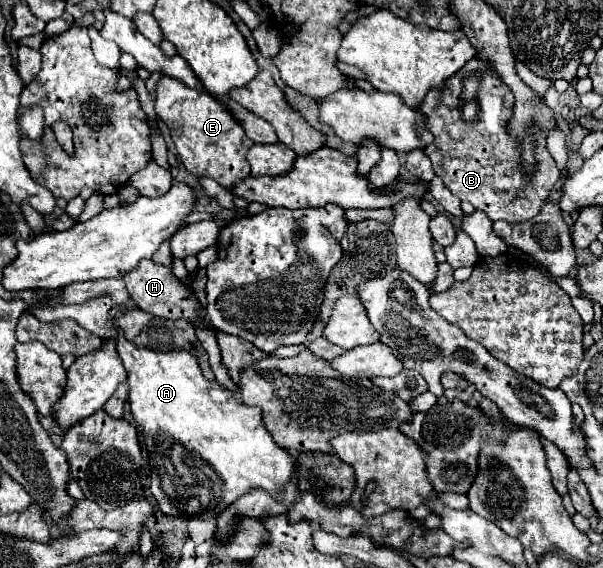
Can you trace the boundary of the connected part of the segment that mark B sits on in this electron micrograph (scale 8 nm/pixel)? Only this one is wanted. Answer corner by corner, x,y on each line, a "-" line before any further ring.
470,59
452,79
446,81
446,87
442,91
430,91
420,107
420,111
428,117
426,127
434,133
434,143
424,149
424,153
430,157
434,173
444,181
444,185
456,195
460,201
472,203
476,209
484,211
492,221
508,221
508,223
526,223
526,219
534,219
538,211
542,209
542,201
550,195
554,189
560,171
552,159
552,155
546,151
546,137
538,133
538,149
536,149
536,177
532,181
524,181
520,171
520,149
514,139
506,133
506,123
512,115
514,107
514,95
508,91
508,87
490,71
490,67
480,59

